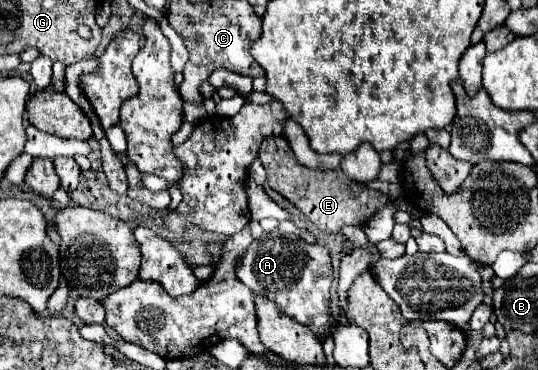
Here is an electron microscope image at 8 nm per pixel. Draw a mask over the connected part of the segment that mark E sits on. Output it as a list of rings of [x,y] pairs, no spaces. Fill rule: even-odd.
[[[283,135],[267,137],[259,149],[259,159],[263,161],[263,167],[267,171],[267,181],[271,189],[289,199],[323,233],[339,233],[343,225],[363,223],[369,213],[383,209],[389,201],[385,193],[367,189],[365,185],[351,181],[341,169],[321,171],[301,165]]]

